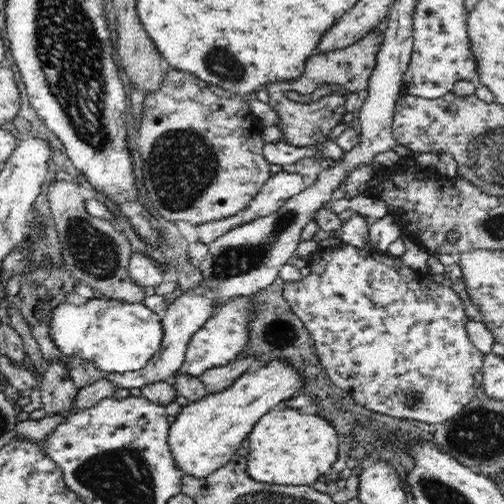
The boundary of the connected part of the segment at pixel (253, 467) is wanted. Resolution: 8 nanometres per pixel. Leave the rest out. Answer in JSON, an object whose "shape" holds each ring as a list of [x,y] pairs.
{"shape":[[[281,407],[268,411],[256,423],[248,435],[247,473],[252,479],[279,485],[312,486],[318,476],[332,472],[332,465],[338,457],[338,444],[342,440],[330,421],[318,414],[302,414],[298,409]]]}

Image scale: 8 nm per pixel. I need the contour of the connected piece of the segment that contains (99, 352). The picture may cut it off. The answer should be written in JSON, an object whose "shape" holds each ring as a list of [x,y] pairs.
{"shape":[[[92,298],[88,302],[62,302],[50,316],[52,342],[64,356],[76,356],[90,362],[102,374],[140,370],[160,348],[163,328],[158,315],[148,316],[147,308],[124,301]]]}

